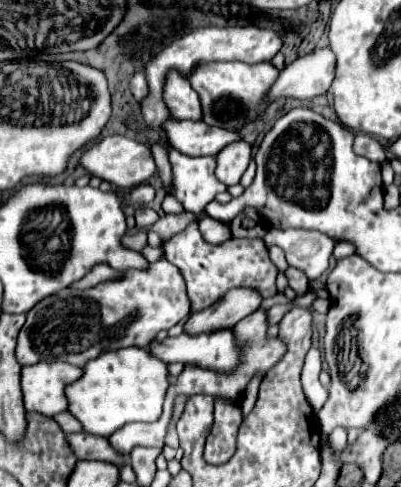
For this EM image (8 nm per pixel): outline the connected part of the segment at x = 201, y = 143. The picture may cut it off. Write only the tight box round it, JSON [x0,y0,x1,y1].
[164,121,242,157]

